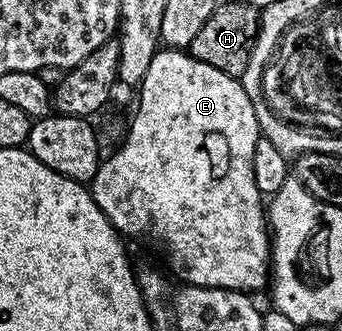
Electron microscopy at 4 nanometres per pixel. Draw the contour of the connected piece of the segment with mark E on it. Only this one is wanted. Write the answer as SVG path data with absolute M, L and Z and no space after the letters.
M182 49L158 50L156 57L152 57L152 65L148 65L148 73L144 73L138 93L138 112L135 113L134 120L129 120L128 130L115 150L119 151L107 159L105 156L99 162L98 172L89 180L88 186L96 205L100 205L110 224L123 236L147 235L166 254L171 269L182 278L180 280L183 284L247 293L260 290L265 285L266 278L268 283L272 275L272 235L268 230L268 211L264 206L264 196L256 189L256 177L252 177L252 153L260 134L248 93L235 76L220 73L220 69L212 69L212 65L196 61Z

